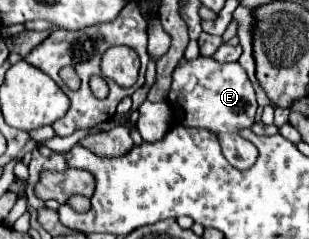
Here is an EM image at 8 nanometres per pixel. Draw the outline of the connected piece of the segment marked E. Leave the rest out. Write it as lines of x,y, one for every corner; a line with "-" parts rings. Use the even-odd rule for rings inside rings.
198,57
184,65
178,65
172,73
172,85
168,93
174,119
186,127
204,127
218,135
224,157
236,169
248,169
258,157
258,149
238,135
238,129
252,127
256,115
254,87
240,63
218,63
208,57

